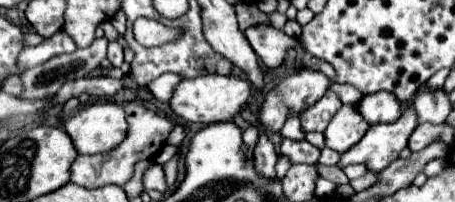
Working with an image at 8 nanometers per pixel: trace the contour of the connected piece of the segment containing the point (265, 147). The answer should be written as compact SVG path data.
M267 133L259 135L259 141L257 141L255 149L253 149L253 155L255 155L257 171L261 171L263 175L269 175L269 177L275 177L277 153L275 153L275 147L273 147L273 143L271 143Z

